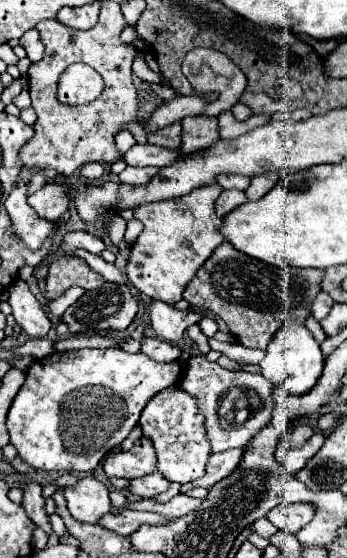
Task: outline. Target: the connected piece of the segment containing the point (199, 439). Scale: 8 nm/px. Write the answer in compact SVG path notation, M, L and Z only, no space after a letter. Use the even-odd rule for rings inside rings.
M171 386L155 394L141 412L139 426L143 436L149 438L157 450L157 470L171 482L187 484L205 476L211 458L211 444L205 430L205 416L193 394Z

